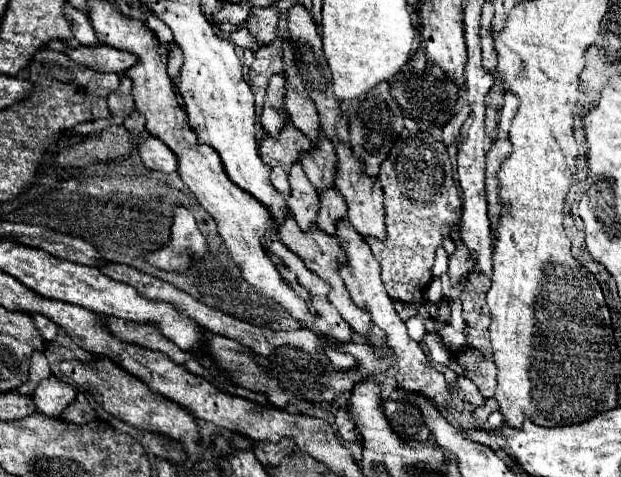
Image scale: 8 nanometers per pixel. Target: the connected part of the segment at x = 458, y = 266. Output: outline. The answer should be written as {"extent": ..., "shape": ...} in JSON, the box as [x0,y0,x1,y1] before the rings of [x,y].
{"extent":[448,223,476,287],"shape":[[[456,223],[456,227],[452,229],[452,241],[456,245],[456,251],[450,255],[450,263],[448,263],[448,275],[452,285],[456,287],[464,275],[468,275],[468,271],[472,271],[472,267],[476,267],[476,257],[468,255],[468,249],[464,247],[464,243],[460,243],[460,225]]]}

